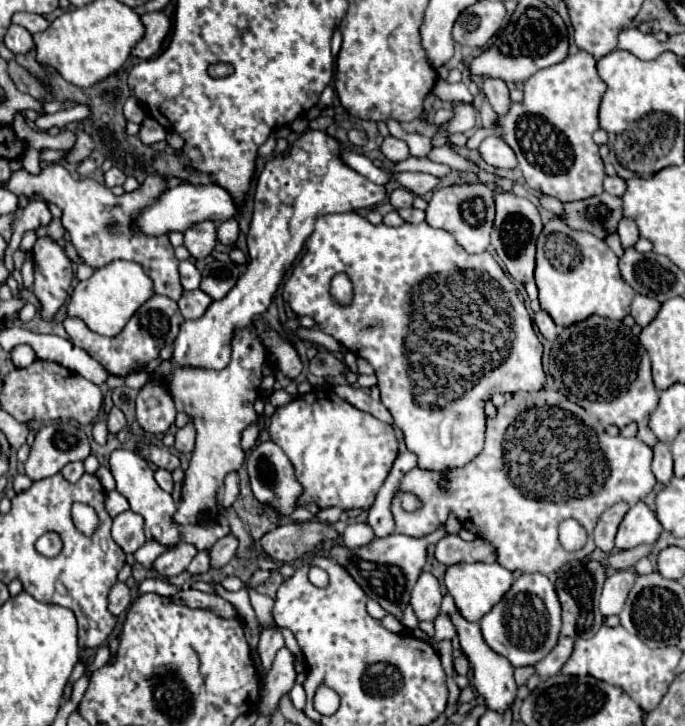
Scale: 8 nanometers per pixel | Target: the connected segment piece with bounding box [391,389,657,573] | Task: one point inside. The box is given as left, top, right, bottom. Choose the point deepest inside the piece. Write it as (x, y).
(544, 461)

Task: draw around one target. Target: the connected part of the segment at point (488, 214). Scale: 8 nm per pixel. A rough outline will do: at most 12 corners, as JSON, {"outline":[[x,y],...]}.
{"outline":[[433,191],[427,223],[469,253],[489,249],[493,191]]}

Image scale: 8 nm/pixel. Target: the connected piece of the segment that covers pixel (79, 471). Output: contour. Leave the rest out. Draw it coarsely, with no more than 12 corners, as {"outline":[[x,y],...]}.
{"outline":[[81,461],[67,463],[61,473],[75,483],[85,473]]}

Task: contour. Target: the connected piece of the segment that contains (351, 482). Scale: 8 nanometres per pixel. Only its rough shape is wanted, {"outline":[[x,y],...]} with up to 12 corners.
{"outline":[[331,389],[277,407],[299,505],[369,509],[393,427]]}

